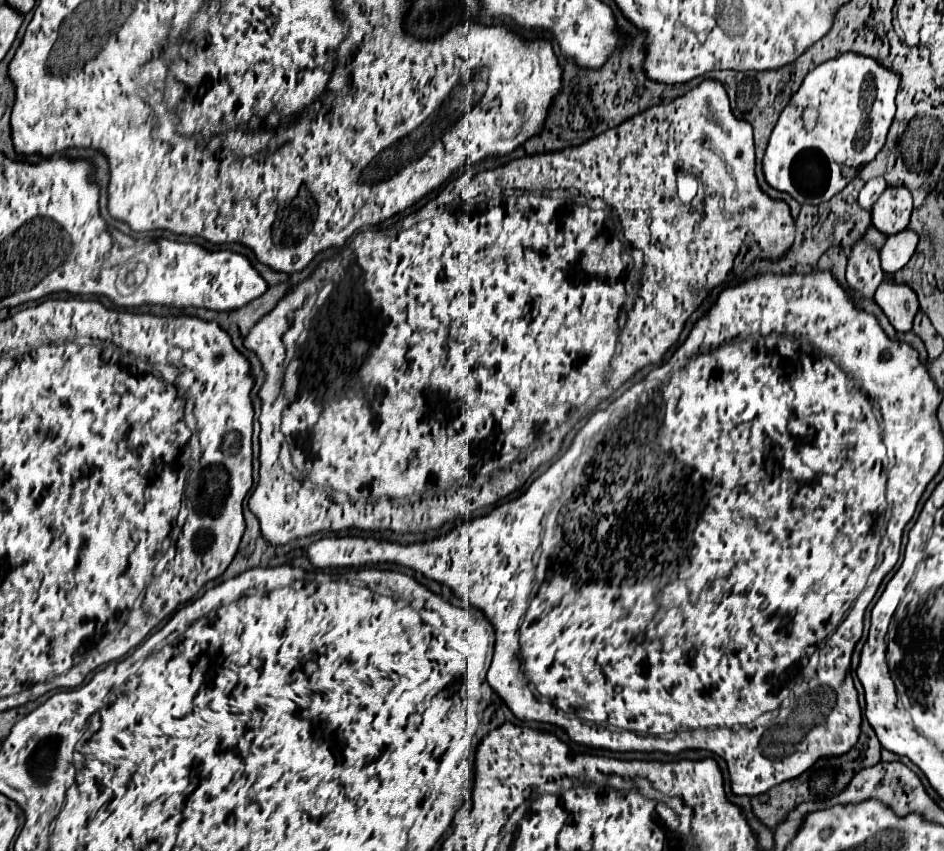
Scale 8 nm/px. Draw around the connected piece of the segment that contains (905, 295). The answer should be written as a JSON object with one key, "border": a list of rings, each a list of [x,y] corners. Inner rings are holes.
{"border":[[[884,279],[876,289],[874,301],[884,311],[896,331],[906,333],[912,329],[914,315],[918,313],[918,299],[910,287]]]}

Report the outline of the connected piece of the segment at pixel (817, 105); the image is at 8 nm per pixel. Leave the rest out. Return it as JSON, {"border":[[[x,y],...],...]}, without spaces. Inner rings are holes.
{"border":[[[844,53],[838,59],[830,59],[816,69],[812,69],[804,83],[800,85],[798,93],[792,95],[790,103],[782,111],[766,147],[766,155],[762,159],[764,179],[770,187],[792,195],[800,205],[810,203],[818,205],[822,201],[832,199],[836,193],[840,193],[858,173],[864,165],[868,165],[878,151],[882,149],[886,141],[886,133],[892,125],[894,111],[896,111],[896,91],[898,91],[900,75],[884,69],[876,59],[856,55],[856,53]],[[804,113],[816,113],[814,121],[804,119]]]}

